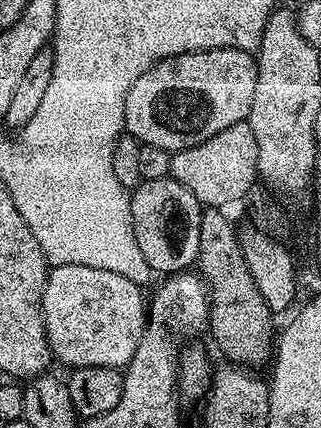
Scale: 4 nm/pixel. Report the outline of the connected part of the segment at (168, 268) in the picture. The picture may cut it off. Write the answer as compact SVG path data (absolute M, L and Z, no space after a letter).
M174 178L148 180L142 183L130 196L132 208L132 228L136 232L136 244L144 252L151 271L158 276L169 276L189 271L197 263L200 248L200 216L204 207L198 203L196 196L184 188Z

